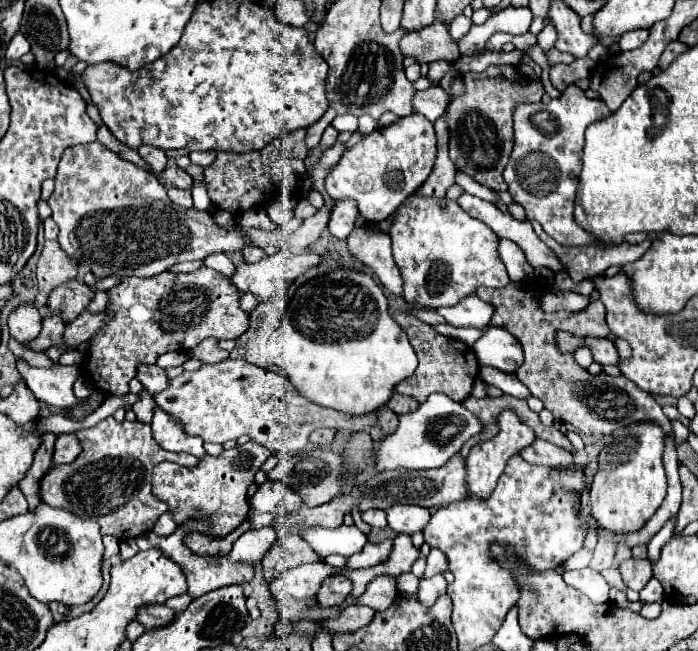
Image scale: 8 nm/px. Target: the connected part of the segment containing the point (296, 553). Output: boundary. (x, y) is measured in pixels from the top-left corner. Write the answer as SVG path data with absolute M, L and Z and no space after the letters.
M289 538L285 544L273 544L269 554L263 558L263 578L273 582L285 570L295 568L299 564L313 564L315 552L303 538Z

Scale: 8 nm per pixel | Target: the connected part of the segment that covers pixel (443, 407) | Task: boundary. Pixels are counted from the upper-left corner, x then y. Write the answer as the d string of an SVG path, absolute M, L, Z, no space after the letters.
M431 394L427 402L423 402L417 408L417 412L399 416L397 432L379 442L375 472L387 472L397 468L407 470L439 468L453 454L457 454L469 438L481 432L483 432L481 420L475 414L471 414L461 402L455 402L445 394Z

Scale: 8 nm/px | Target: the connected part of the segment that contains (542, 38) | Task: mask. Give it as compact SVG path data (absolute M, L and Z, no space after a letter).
M549 22L549 24L537 34L537 42L539 42L539 46L547 52L549 48L555 46L555 40L557 40L557 32L553 30L553 24Z

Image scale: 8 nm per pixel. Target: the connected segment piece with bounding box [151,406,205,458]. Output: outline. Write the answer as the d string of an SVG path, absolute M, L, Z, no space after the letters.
M155 406L153 408L153 420L151 420L151 428L153 428L153 434L155 436L161 436L157 438L157 442L167 448L167 450L173 450L173 452L191 452L193 456L205 456L205 450L203 450L203 438L201 436L191 436L187 434L179 420L165 412L163 408Z

